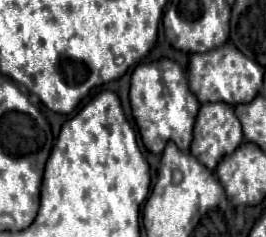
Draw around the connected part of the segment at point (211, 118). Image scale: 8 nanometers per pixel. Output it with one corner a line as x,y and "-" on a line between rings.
207,102
199,106
189,152
201,164
215,170
219,158
235,150
239,142
243,142
241,122
237,120
231,104

